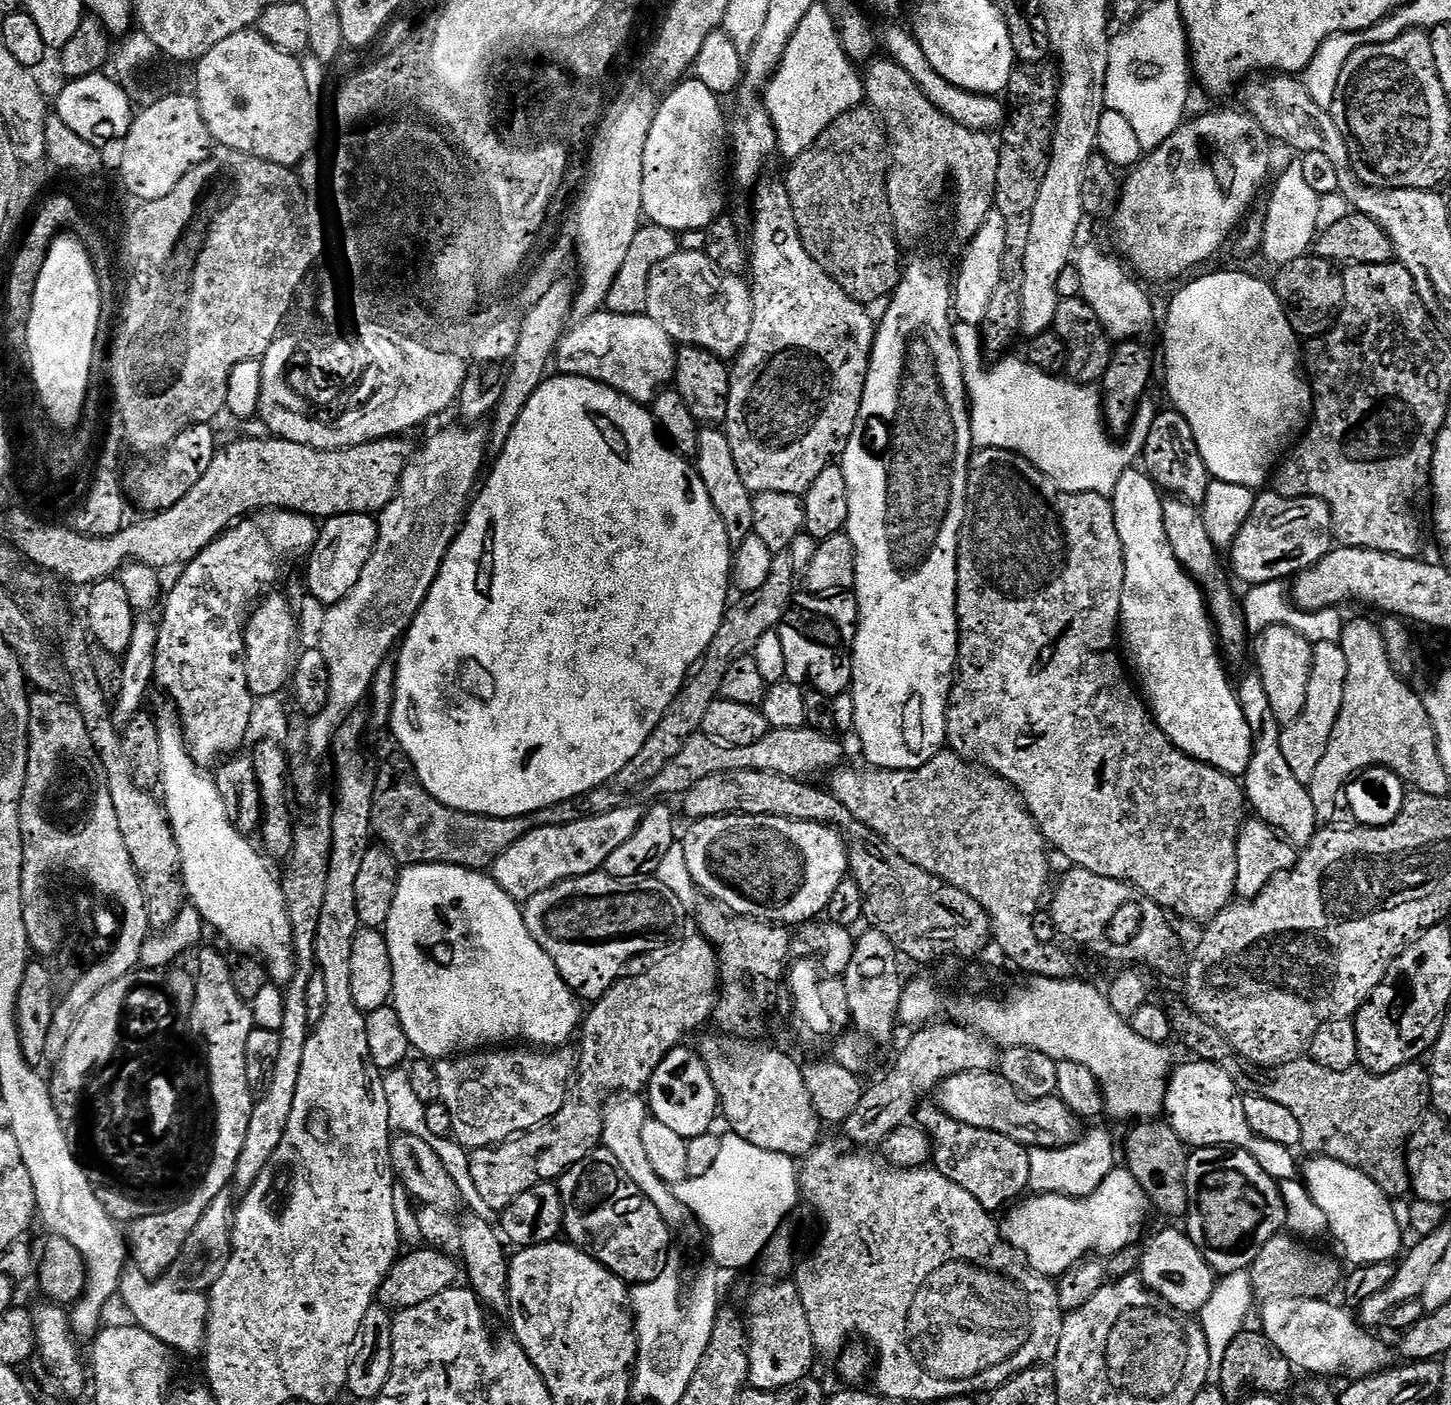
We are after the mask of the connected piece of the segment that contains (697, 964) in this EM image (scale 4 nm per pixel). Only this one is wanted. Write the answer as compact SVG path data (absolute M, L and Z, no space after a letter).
M695 934L696 936L688 936L680 945L676 948L676 956L664 956L657 964L649 966L645 972L636 972L633 976L629 974L621 975L620 979L616 983L612 984L606 994L600 1000L595 1001L591 1005L592 1008L587 1009L586 1015L582 1020L582 1027L578 1032L578 1041L580 1040L580 1060L578 1056L578 1064L584 1067L584 1084L588 1088L605 1088L608 1092L616 1092L621 1088L624 1092L636 1092L639 1090L647 1089L649 1082L652 1081L652 1075L654 1070L658 1070L658 1066L663 1062L664 1057L672 1053L672 1049L677 1047L681 1043L680 1040L683 1036L691 1034L695 1028L700 1028L704 1023L713 1019L716 1002L718 999L718 993L722 987L722 976L720 980L720 960L718 957L717 949L712 947L712 943L709 940L705 940L703 935Z

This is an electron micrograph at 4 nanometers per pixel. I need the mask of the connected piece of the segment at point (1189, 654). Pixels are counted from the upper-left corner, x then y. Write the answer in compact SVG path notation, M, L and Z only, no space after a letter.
M1133 466L1123 472L1110 499L1124 558L1124 585L1120 602L1122 644L1128 647L1136 663L1136 672L1140 675L1139 687L1155 722L1179 752L1214 766L1227 776L1243 777L1252 761L1252 727L1246 722L1237 689L1228 681L1225 661L1218 651L1218 637L1206 607L1205 593L1178 562L1166 538L1160 490L1143 469Z

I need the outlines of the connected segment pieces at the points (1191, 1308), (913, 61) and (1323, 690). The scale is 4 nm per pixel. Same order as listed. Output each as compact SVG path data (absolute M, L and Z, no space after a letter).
M1168 1228L1160 1232L1144 1248L1138 1275L1144 1287L1159 1298L1169 1309L1180 1314L1196 1314L1209 1302L1218 1281L1217 1273L1206 1262L1204 1255L1196 1249L1187 1231Z
M888 28L884 32L884 40L882 36L882 44L888 47L887 55L898 66L902 66L902 70L906 70L906 74L910 74L910 78L914 78L916 85L924 92L926 98L930 98L930 102L934 102L934 106L938 110L942 110L942 114L946 114L954 122L958 122L962 126L966 126L970 130L978 130L979 132L992 132L999 129L1006 120L1006 108L1003 103L1000 104L995 100L995 95L985 94L980 90L969 90L967 88L959 88L954 86L946 78L942 78L942 74L938 74L938 70L934 70L934 66L930 66L930 62L924 56L920 43L911 31L900 28Z
M1321 643L1312 654L1312 673L1310 686L1306 690L1306 706L1300 717L1293 724L1287 725L1280 734L1282 758L1286 758L1286 766L1294 770L1294 778L1301 782L1307 782L1312 777L1314 770L1318 768L1318 762L1322 762L1326 754L1334 722L1338 722L1338 714L1342 710L1347 681L1346 654L1339 643Z

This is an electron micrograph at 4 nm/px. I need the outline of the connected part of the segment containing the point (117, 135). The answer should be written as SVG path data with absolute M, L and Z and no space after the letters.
M97 74L81 80L68 80L65 85L56 104L54 100L54 112L66 122L66 126L70 126L70 130L74 130L74 134L78 134L78 138L97 146L105 146L111 140L123 141L132 125L134 107L124 93L127 91L111 75Z

